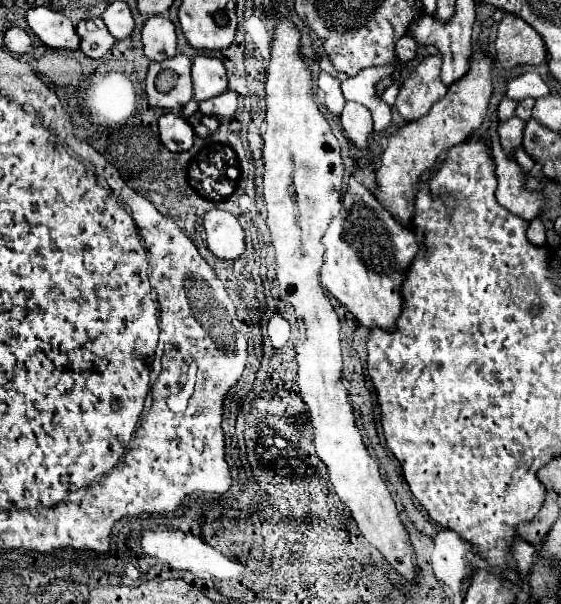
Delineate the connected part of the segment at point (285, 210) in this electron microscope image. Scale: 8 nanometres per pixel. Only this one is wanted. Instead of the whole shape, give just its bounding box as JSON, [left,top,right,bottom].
[263,20,415,580]

